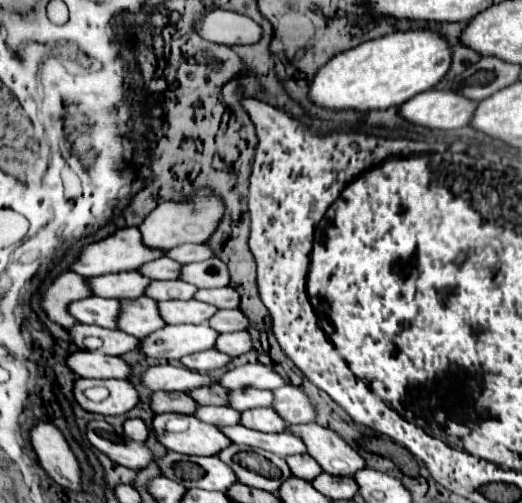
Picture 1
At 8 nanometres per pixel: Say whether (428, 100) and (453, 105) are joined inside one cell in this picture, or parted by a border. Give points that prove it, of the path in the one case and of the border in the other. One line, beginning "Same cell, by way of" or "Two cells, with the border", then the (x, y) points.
Same cell, by way of (441, 98)

